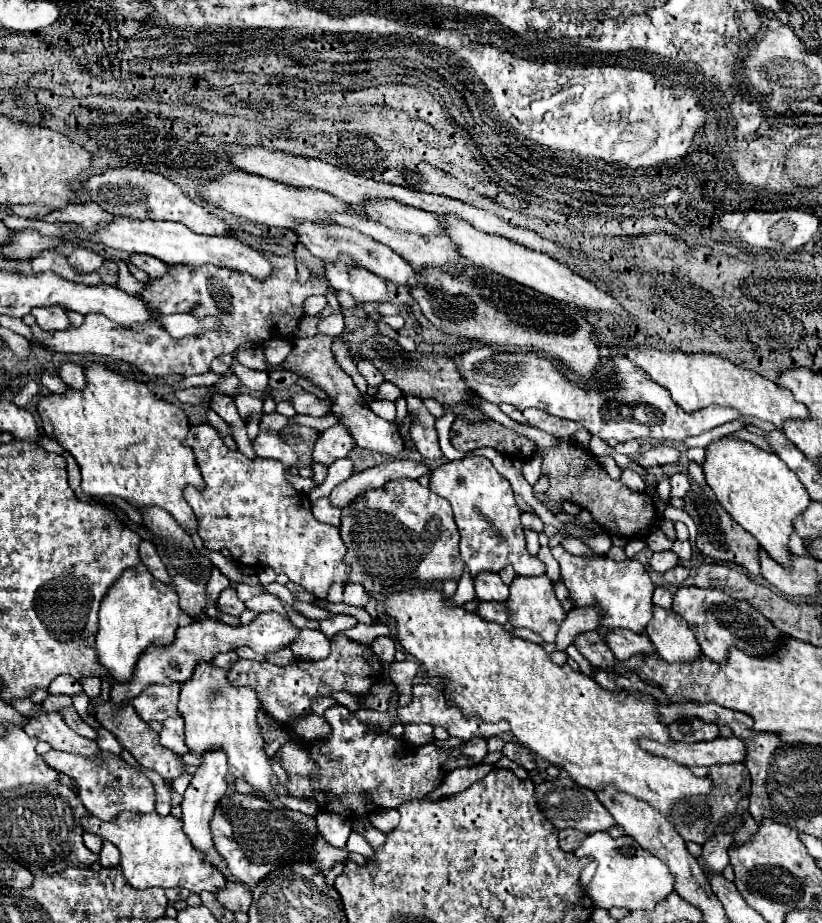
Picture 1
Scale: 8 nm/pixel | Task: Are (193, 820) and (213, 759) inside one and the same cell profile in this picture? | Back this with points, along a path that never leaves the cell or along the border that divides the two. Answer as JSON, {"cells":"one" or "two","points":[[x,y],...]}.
{"cells":"one","points":[[196,815]]}

